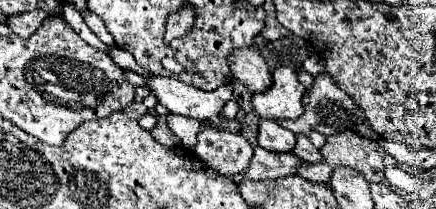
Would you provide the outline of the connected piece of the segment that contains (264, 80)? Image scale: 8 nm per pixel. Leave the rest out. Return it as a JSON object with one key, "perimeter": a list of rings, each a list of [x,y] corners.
{"perimeter":[[[261,34],[254,39],[253,48],[237,48],[227,56],[229,68],[235,80],[245,84],[253,94],[263,92],[271,86],[271,72],[263,56],[259,54],[259,49],[266,45],[265,39]]]}

